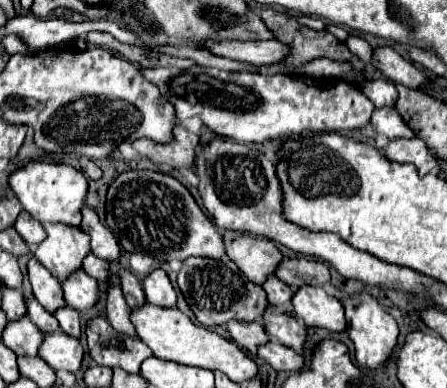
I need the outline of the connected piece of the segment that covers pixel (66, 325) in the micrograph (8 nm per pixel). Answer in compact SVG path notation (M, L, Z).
M63 306L53 316L57 318L57 322L59 322L59 326L61 326L63 332L67 332L69 336L79 338L79 334L81 334L81 322L79 322L79 312L75 308Z

